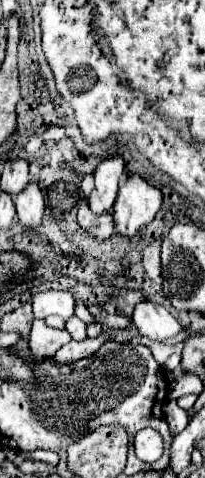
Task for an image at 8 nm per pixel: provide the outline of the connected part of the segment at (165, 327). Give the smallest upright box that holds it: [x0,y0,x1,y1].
[133,300,183,340]

